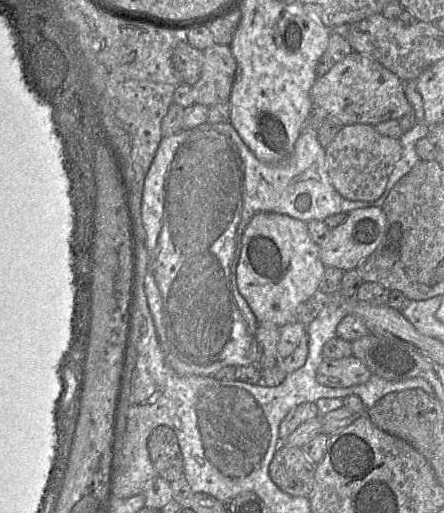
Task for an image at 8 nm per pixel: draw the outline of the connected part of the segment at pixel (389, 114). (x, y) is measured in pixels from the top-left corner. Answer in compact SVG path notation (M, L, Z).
M353 51L325 75L318 77L311 89L311 100L343 126L400 120L413 111L404 92L404 82L375 59Z

